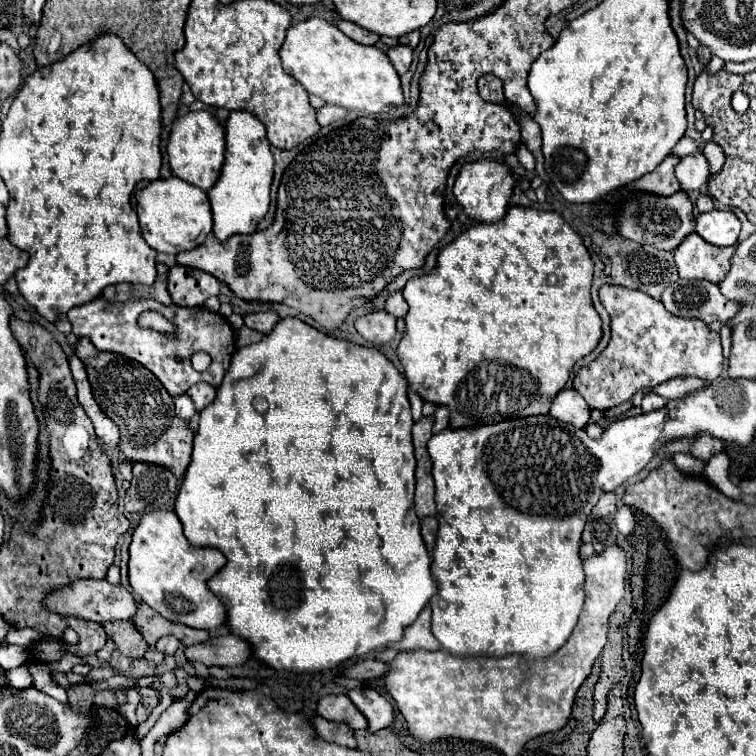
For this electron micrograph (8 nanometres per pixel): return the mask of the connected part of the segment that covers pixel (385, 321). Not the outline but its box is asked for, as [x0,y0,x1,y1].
[355,310,395,344]

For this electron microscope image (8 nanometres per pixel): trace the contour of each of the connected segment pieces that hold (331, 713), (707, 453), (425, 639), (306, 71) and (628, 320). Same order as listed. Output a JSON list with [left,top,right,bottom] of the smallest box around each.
[[316,694,367,730],[691,434,725,462],[393,604,441,652],[279,18,403,114],[573,286,723,410]]

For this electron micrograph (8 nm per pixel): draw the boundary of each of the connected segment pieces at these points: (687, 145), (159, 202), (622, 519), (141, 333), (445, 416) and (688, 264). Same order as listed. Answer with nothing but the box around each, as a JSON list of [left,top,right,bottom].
[[671,136,697,156],[137,176,213,254],[615,506,633,536],[67,298,235,398],[433,406,449,432],[675,232,735,284]]

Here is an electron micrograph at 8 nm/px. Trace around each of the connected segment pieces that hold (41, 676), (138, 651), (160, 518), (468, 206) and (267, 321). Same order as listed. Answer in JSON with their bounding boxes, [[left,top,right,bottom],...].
[[25,662,67,702],[103,620,149,658],[129,510,227,630],[453,160,515,222],[245,310,279,334]]

